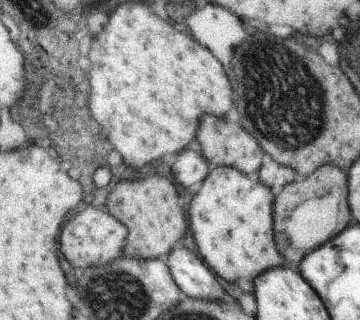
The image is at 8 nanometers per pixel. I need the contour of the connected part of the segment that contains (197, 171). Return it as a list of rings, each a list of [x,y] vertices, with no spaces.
[[[198,147],[184,150],[180,155],[177,155],[174,165],[172,165],[175,179],[192,195],[196,195],[196,191],[200,191],[206,175],[209,176],[212,170],[213,167],[210,166]]]

